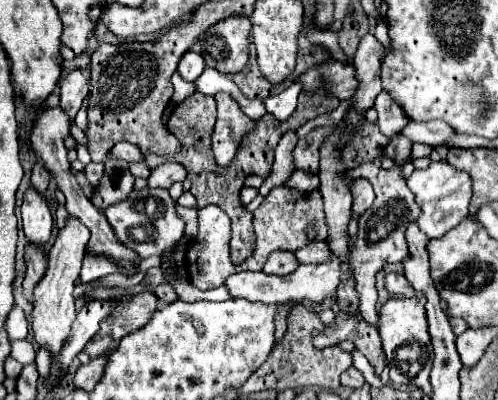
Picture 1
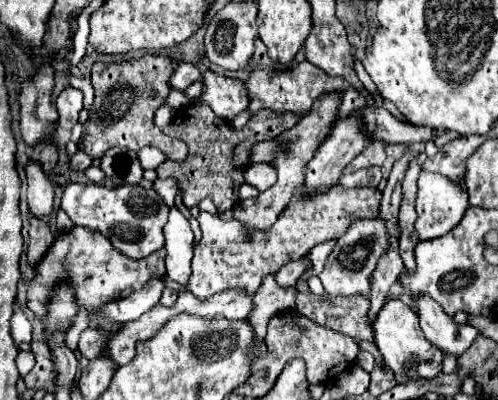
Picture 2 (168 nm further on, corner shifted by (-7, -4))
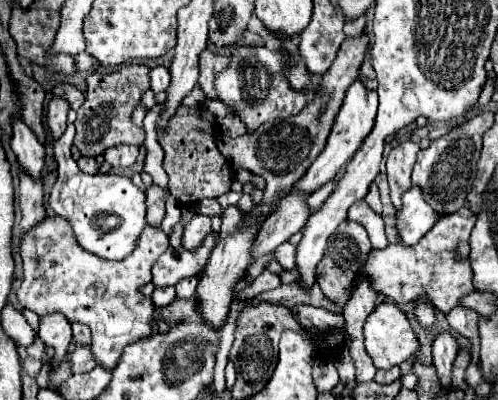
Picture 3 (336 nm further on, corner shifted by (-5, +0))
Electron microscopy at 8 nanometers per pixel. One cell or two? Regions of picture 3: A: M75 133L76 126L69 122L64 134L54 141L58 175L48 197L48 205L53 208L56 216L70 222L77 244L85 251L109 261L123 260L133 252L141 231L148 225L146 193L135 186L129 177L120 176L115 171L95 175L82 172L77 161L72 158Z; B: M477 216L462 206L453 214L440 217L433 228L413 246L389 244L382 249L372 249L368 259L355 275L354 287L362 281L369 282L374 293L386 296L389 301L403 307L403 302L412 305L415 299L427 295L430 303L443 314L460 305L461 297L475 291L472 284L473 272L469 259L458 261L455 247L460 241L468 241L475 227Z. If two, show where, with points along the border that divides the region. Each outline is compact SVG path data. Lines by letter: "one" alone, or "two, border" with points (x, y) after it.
A: one
B: one

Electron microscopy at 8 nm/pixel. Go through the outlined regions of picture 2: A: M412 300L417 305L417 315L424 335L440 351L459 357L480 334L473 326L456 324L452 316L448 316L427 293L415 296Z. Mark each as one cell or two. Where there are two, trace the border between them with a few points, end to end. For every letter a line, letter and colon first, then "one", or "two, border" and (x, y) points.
A: one

